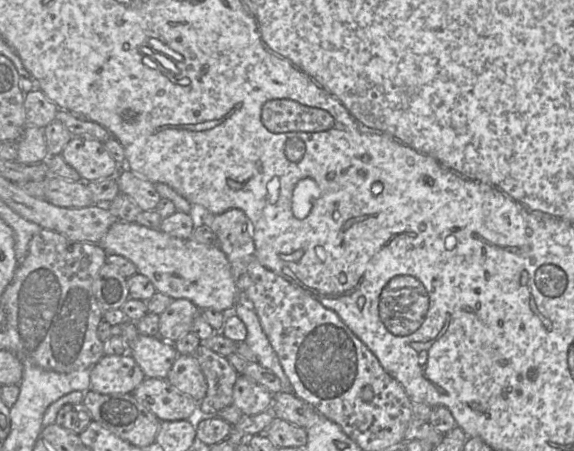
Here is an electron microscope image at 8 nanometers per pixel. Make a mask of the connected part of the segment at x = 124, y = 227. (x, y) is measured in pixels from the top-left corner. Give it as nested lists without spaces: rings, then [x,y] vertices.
[[[116,221],[97,244],[108,254],[121,255],[130,260],[138,273],[150,279],[156,291],[172,299],[188,299],[201,311],[213,309],[225,314],[233,313],[239,290],[229,261],[218,246],[193,244],[160,229],[125,221]]]

